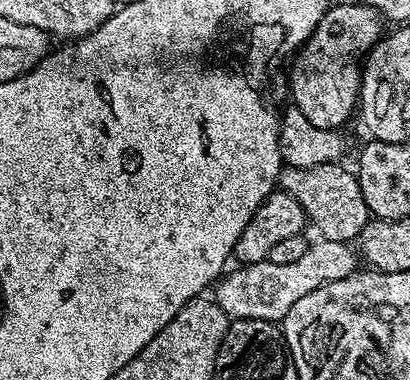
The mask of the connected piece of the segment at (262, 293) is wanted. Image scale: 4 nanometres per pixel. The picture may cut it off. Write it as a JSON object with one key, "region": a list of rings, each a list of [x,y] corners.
{"region":[[[315,239],[306,249],[300,262],[277,264],[269,258],[255,264],[243,264],[235,267],[235,272],[223,275],[213,285],[212,298],[224,310],[227,316],[236,320],[285,321],[288,310],[304,298],[304,294],[317,292],[325,284],[340,284],[344,278],[359,271],[359,257],[355,249],[347,242],[332,242]]]}

